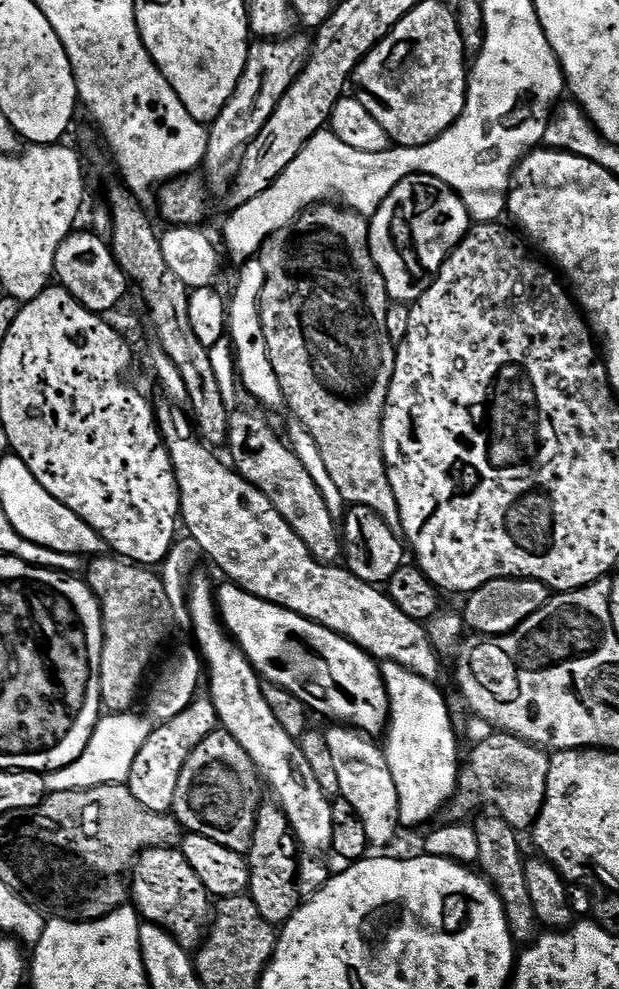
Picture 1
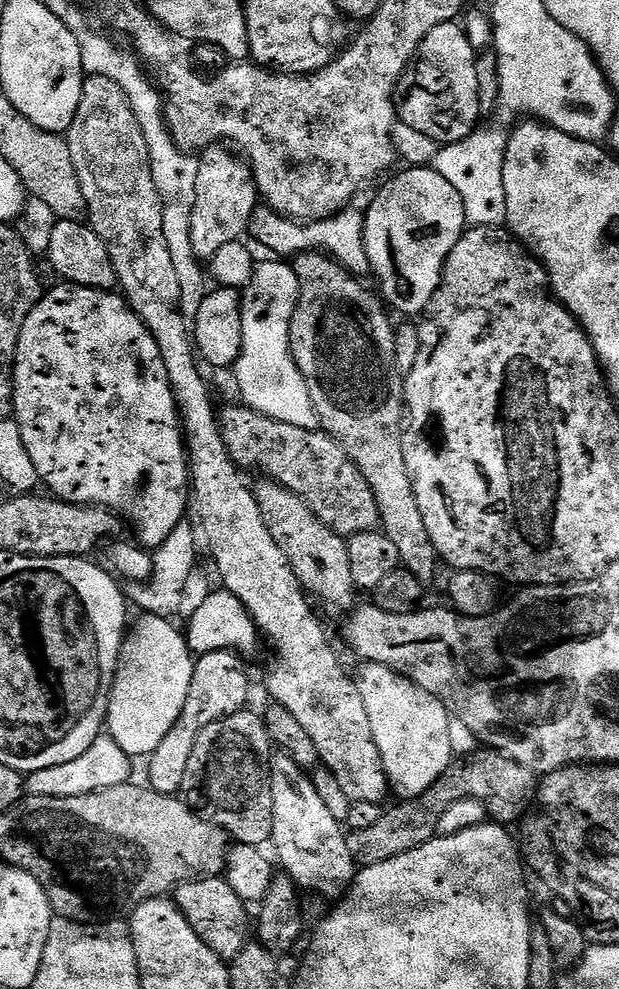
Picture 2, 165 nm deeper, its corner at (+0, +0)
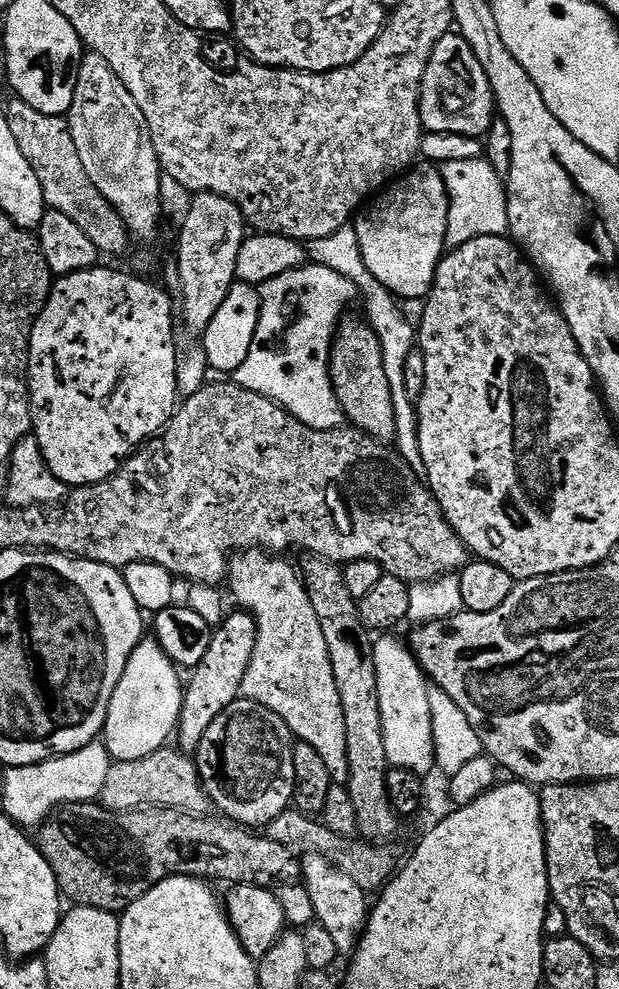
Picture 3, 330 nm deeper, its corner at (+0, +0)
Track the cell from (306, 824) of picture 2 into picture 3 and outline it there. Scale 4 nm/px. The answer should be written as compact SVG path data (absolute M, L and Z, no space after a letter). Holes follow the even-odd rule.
M309 852L303 857L302 883L310 894L310 902L314 902L316 920L322 926L326 926L326 930L334 937L340 956L351 957L356 947L360 945L360 938L368 925L369 893L364 892L362 886L358 886L358 882L350 878L350 874L346 874L337 864L333 864L317 852Z

